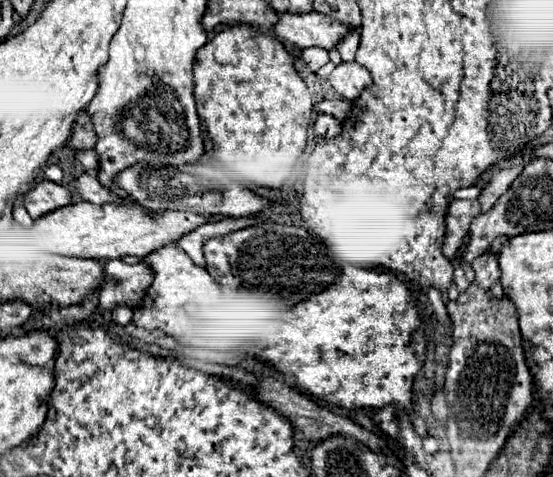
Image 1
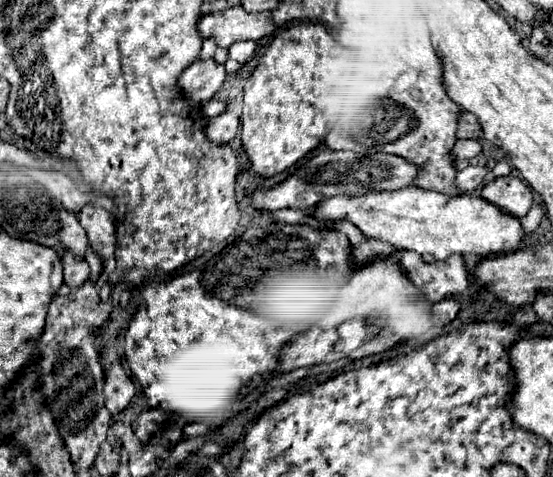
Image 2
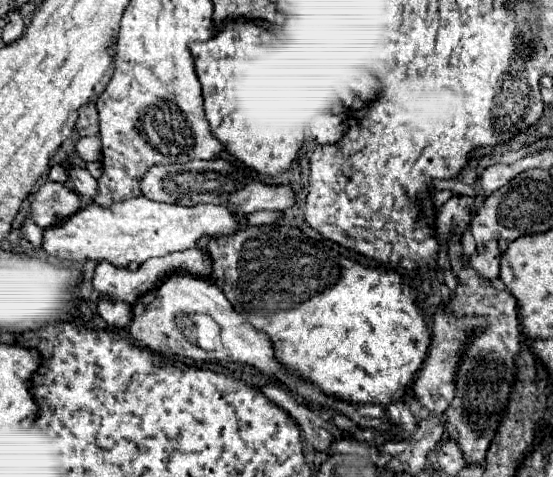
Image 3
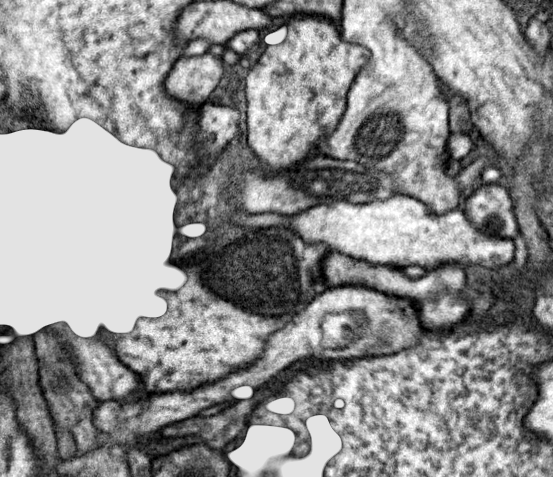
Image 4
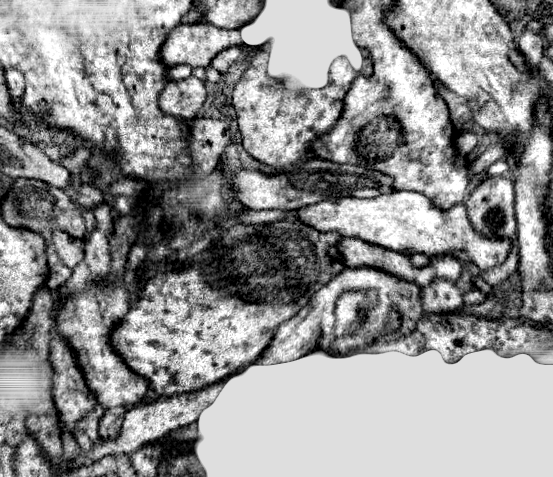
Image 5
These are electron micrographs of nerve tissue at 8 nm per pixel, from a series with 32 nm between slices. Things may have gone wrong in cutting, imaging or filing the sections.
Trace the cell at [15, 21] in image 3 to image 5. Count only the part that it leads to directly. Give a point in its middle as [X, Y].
[531, 44]

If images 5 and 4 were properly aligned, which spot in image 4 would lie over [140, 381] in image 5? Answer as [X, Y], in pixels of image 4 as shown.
[132, 376]

